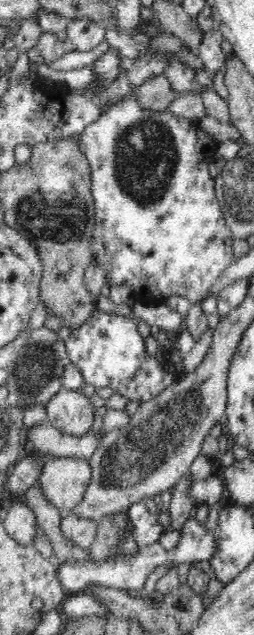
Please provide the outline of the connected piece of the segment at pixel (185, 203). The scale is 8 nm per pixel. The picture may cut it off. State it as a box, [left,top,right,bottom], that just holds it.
[78,94,235,303]

